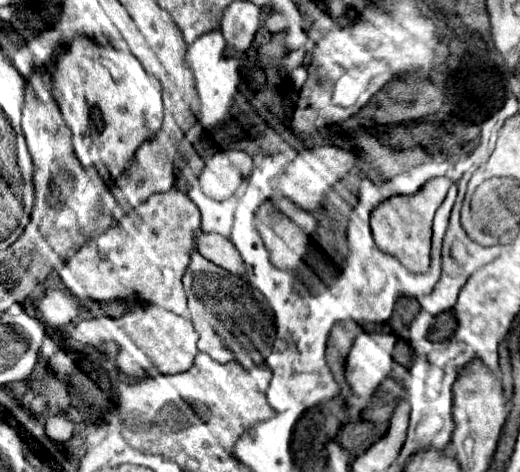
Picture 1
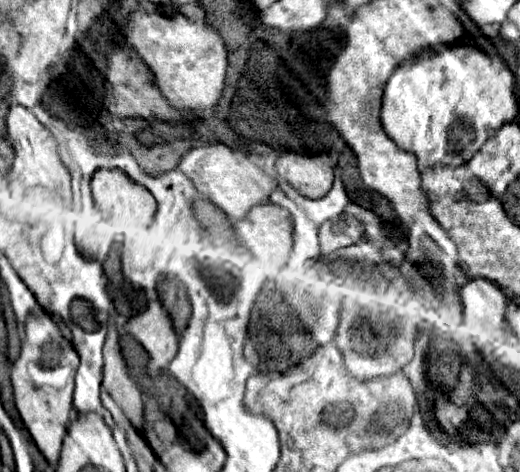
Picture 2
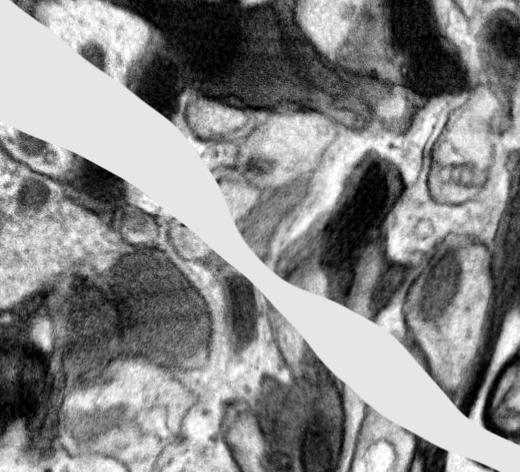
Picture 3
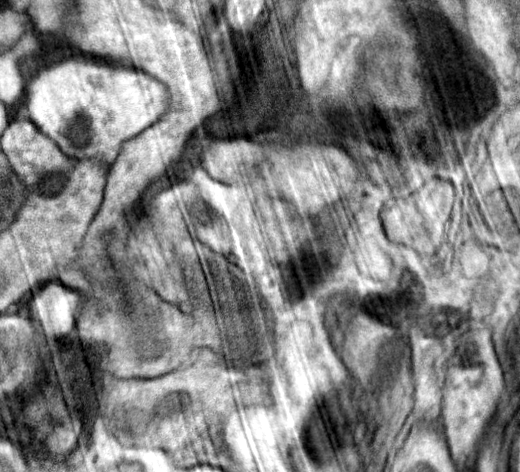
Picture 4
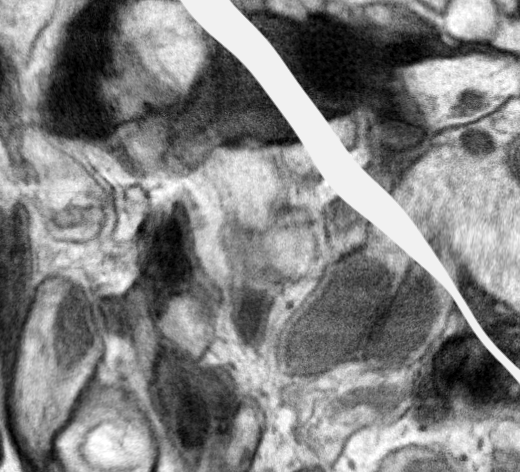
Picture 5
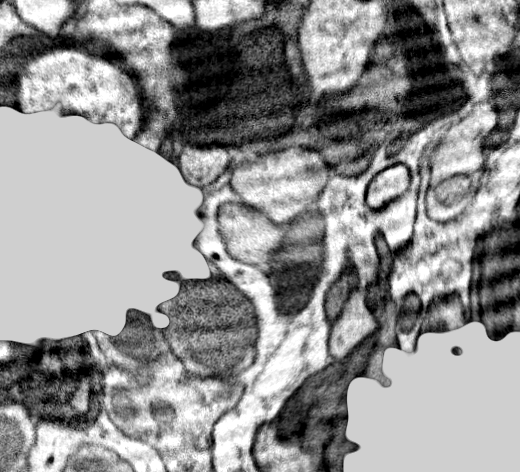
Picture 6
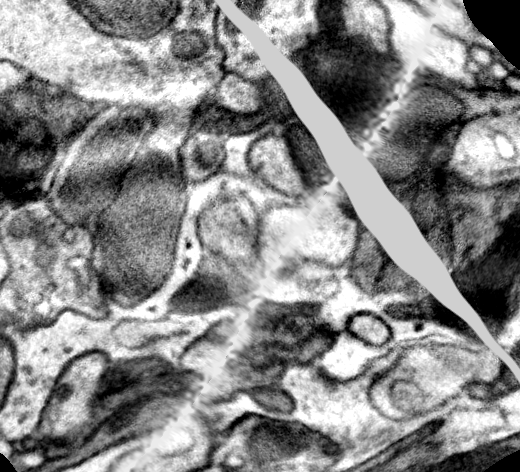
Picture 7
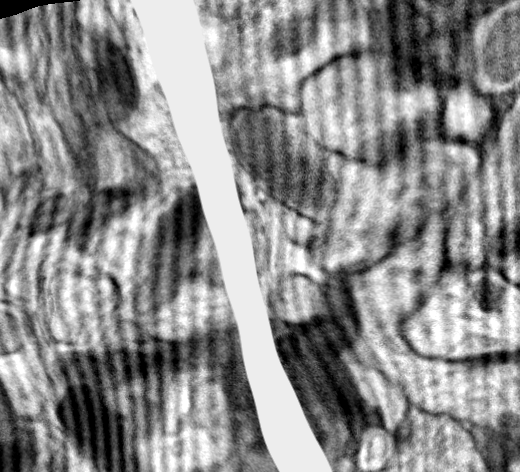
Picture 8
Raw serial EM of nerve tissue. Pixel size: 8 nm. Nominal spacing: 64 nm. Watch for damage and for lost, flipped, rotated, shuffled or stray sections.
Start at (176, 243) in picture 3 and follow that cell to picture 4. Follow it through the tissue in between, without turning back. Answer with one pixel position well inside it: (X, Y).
(278, 229)

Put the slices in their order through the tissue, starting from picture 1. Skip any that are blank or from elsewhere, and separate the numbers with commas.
1, 8, 4, 2, 6, 7, 5, 3

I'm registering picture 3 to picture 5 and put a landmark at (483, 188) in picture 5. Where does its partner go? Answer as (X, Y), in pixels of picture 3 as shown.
(30, 242)

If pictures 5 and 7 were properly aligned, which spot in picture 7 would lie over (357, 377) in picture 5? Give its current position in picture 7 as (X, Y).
(65, 233)

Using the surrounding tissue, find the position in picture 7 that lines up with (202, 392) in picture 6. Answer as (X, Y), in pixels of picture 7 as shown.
(89, 287)

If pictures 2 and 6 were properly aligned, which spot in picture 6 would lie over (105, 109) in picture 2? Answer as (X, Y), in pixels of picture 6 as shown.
(412, 104)

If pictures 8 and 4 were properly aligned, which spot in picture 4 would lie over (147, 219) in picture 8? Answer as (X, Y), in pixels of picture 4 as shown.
(352, 281)

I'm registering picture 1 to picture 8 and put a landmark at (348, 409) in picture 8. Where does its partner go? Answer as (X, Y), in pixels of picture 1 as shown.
(248, 70)

